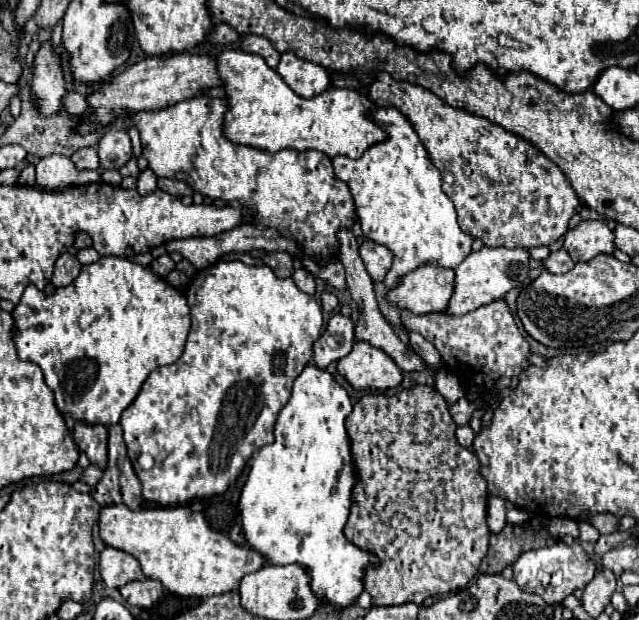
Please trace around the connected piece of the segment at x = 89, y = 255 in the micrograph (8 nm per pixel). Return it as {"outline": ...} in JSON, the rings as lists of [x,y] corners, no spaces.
{"outline":[[[93,247],[78,250],[76,258],[82,265],[88,265],[100,259],[100,255]]]}

